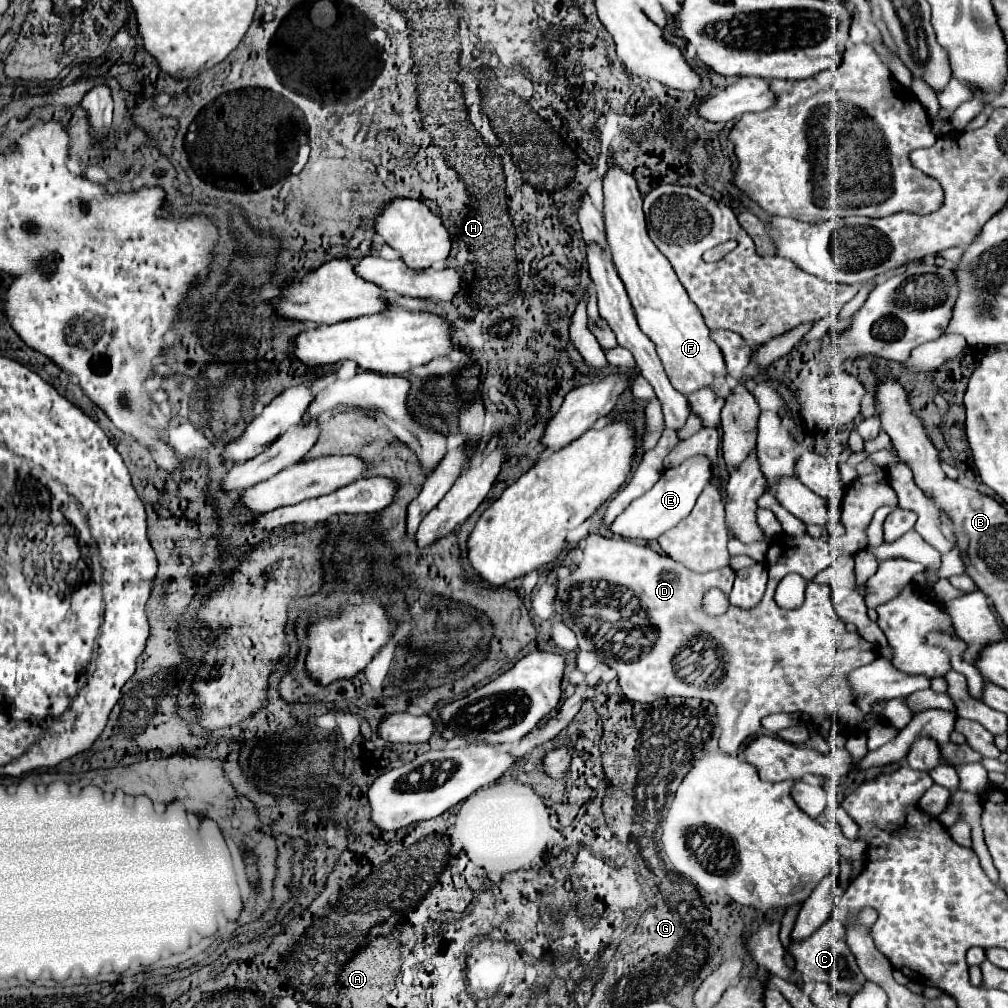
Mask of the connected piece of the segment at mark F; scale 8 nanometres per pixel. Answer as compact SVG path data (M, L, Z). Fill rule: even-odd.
M611 150L605 152L605 162L607 162L607 172L603 176L603 192L605 192L607 244L615 268L635 308L639 328L657 346L657 354L673 388L677 388L685 396L689 396L699 388L711 388L719 398L727 400L733 394L733 382L729 384L729 374L721 348L711 340L711 330L707 328L699 308L689 300L669 260L651 242L647 234L645 214L641 208L643 198L637 190L635 178L631 174L625 174L611 160Z

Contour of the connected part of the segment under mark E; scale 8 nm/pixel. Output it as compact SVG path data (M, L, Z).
M693 456L687 458L681 466L665 470L661 480L641 498L633 500L627 510L611 524L611 530L615 534L621 534L625 538L643 538L643 540L655 540L675 524L679 524L689 512L693 510L699 494L713 478L713 466L707 456Z

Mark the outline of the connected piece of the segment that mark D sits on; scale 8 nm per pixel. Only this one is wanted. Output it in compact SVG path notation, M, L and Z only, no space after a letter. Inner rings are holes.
M881 470L877 474L857 478L855 486L847 488L847 494L843 498L841 520L845 534L841 538L823 536L819 540L811 538L809 534L799 538L775 538L775 544L771 544L767 550L769 582L759 608L755 608L757 612L739 612L739 608L729 606L729 610L717 618L703 616L703 612L699 612L699 600L695 600L695 596L703 598L703 592L707 588L723 588L723 592L729 594L733 584L733 570L729 566L699 574L667 556L659 556L649 546L637 546L627 540L607 540L591 534L587 538L587 546L583 548L583 564L579 564L573 576L559 580L559 616L577 634L581 650L597 652L601 662L617 670L619 684L629 700L655 702L667 696L695 696L711 700L719 712L719 724L723 730L719 748L725 754L739 752L739 748L761 730L761 720L769 714L779 712L805 712L815 718L831 716L841 724L849 724L853 730L869 730L877 722L877 718L863 714L853 704L847 676L851 670L869 664L877 656L875 646L861 638L857 632L846 629L831 602L831 588L817 584L813 578L821 570L829 568L835 558L849 554L853 556L859 550L867 548L865 530L871 524L875 510L887 504L897 504L897 494L889 484L887 472ZM789 572L795 572L807 580L805 604L797 610L783 610L773 600L777 584ZM611 630L615 630L613 638L607 636Z

